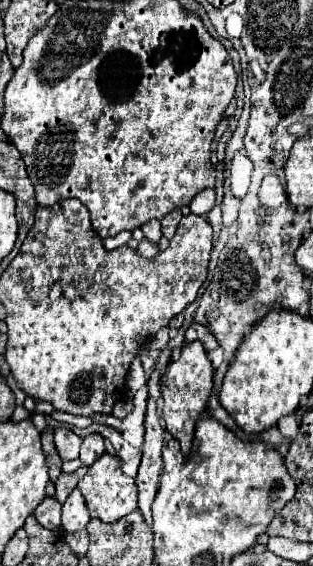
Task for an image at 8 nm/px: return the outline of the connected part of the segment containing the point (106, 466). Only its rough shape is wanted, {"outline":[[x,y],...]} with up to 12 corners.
{"outline":[[103,454],[77,488],[91,518],[117,522],[137,508],[137,484]]}

